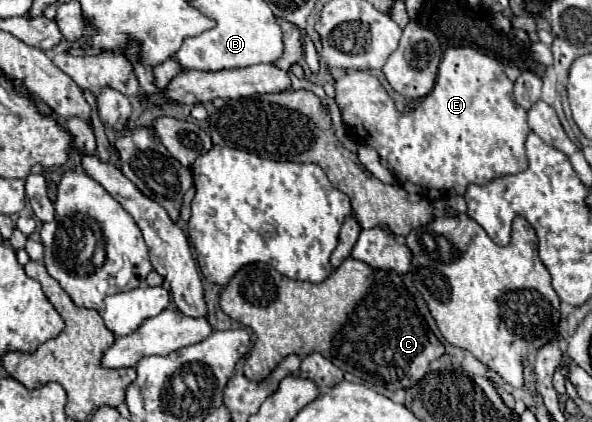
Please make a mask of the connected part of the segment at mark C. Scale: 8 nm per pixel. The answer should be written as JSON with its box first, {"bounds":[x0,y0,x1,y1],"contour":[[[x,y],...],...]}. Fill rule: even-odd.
{"bounds":[219,257,445,391],"contour":[[[347,257],[341,267],[337,267],[319,285],[287,279],[273,267],[245,265],[229,279],[225,287],[221,287],[219,305],[225,315],[247,325],[255,333],[255,347],[249,351],[249,357],[245,357],[243,365],[245,377],[251,381],[265,379],[277,367],[277,363],[291,353],[305,357],[317,351],[339,369],[363,379],[367,385],[381,385],[389,391],[409,389],[429,371],[431,361],[437,359],[437,349],[439,357],[445,353],[445,347],[439,339],[435,339],[433,331],[419,313],[407,287],[407,277],[401,277],[395,271],[373,271],[367,263],[353,257]]]}

